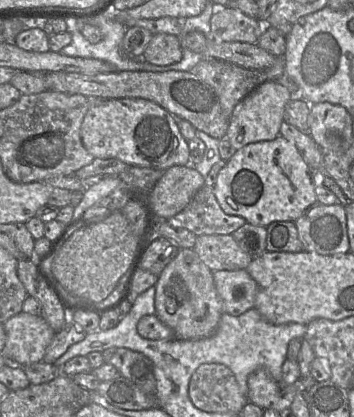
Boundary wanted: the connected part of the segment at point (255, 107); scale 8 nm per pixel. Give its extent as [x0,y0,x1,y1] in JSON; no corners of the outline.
[226,81,291,150]

